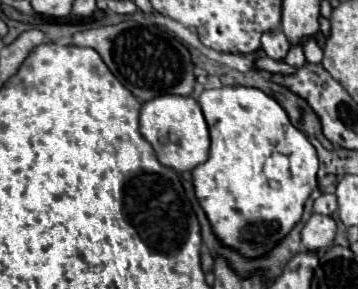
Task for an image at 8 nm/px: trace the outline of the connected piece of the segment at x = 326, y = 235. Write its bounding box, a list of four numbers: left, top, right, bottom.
[302,214,336,252]

